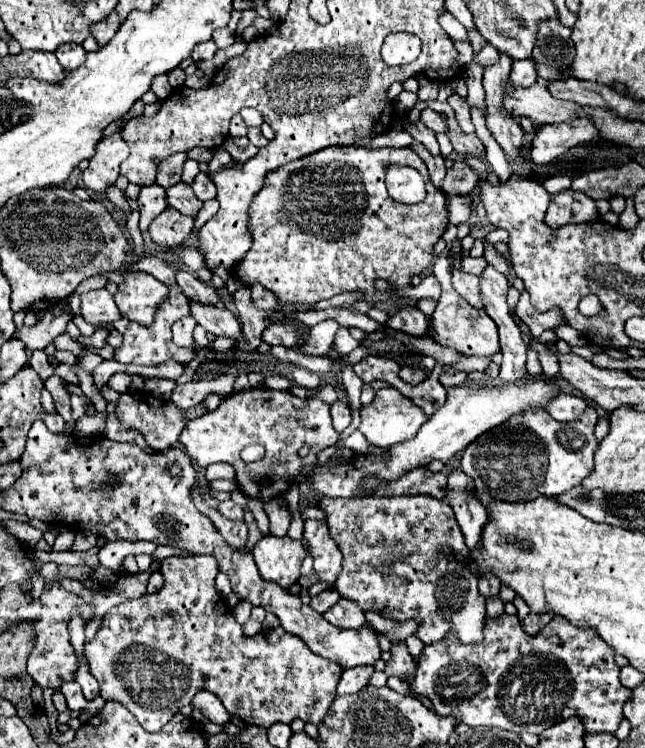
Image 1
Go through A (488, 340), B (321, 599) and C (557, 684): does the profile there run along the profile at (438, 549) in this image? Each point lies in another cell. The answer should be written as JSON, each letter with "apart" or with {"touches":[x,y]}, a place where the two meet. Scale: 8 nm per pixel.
{"A":"apart","B":{"touches":[337,591]},"C":{"touches":[459,637]}}

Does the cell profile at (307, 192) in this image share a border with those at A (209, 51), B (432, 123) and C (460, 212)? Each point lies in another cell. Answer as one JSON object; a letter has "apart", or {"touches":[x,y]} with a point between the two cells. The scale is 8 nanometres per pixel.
{"A":"apart","B":"apart","C":{"touches":[446,208]}}

